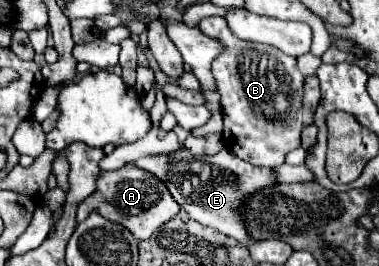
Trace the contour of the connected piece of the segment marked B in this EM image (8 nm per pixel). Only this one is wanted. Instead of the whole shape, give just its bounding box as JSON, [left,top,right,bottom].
[199,17,305,167]

